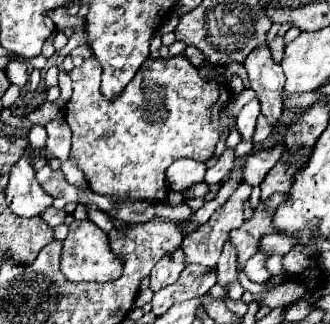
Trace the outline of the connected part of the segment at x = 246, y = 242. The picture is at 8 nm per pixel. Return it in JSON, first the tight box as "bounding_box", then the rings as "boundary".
{"bounding_box":[231,193,286,266],"boundary":[[[275,193],[268,200],[259,202],[251,220],[245,220],[239,228],[231,230],[231,244],[239,252],[239,266],[243,266],[251,256],[257,254],[259,242],[267,234],[277,234],[279,230],[273,226],[273,214],[277,206],[286,200],[286,194]]]}

